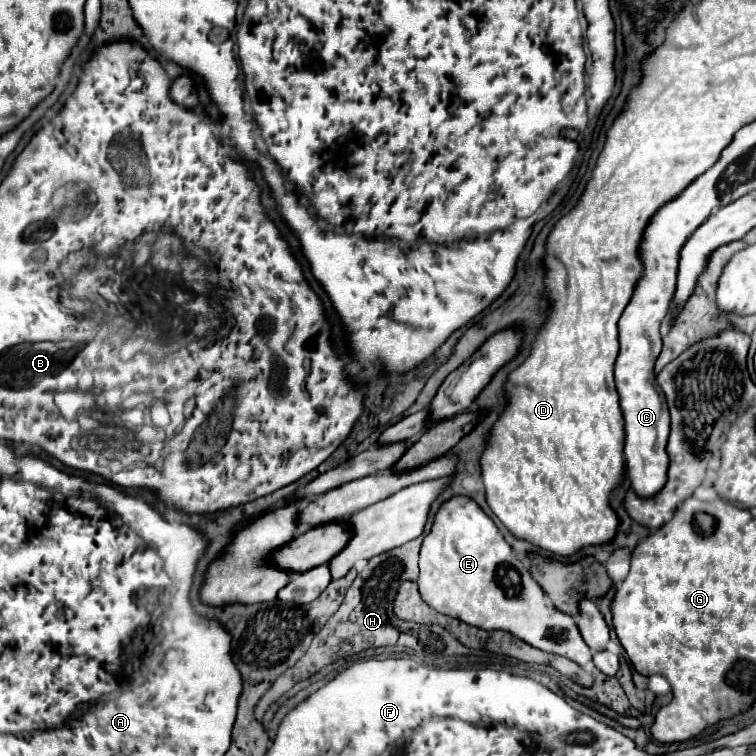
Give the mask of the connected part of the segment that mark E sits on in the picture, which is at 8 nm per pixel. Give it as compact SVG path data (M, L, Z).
M454 495L452 499L444 501L440 505L440 509L434 517L432 531L424 537L424 543L420 549L418 589L420 589L422 599L438 613L456 617L468 625L474 625L474 627L480 627L486 631L506 629L512 635L520 637L522 641L530 643L532 647L538 647L542 651L548 651L554 655L562 655L582 667L592 661L592 649L588 649L588 645L580 637L576 621L570 615L566 615L546 603L544 591L530 577L530 571L522 565L522 561L518 561L512 555L512 547L506 543L500 529L482 511L482 507L466 495Z

